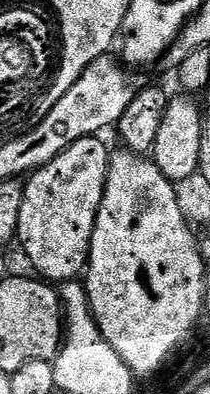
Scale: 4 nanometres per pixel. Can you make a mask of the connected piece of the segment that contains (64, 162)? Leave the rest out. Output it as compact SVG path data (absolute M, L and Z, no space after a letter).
M86 136L73 142L73 146L53 158L53 162L30 173L26 181L17 244L23 247L28 262L44 281L78 281L91 259L91 235L107 185L107 168L111 164L109 148L101 141Z

